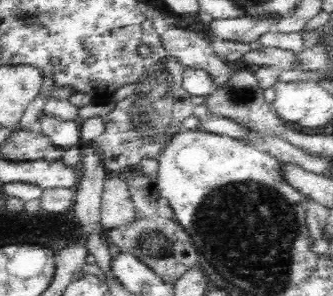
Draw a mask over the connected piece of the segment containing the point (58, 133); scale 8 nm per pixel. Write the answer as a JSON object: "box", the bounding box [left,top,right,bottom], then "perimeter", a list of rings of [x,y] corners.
{"box":[36,109,83,150],"perimeter":[[[42,109],[36,124],[36,129],[49,137],[53,145],[65,150],[79,146],[83,141],[80,120],[67,120]]]}

